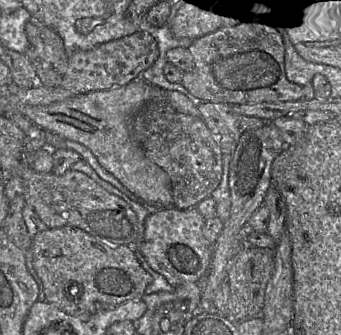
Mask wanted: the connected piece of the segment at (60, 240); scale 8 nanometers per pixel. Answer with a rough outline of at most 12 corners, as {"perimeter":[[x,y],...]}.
{"perimeter":[[73,226],[32,238],[45,301],[74,315],[142,299],[129,245]]}

